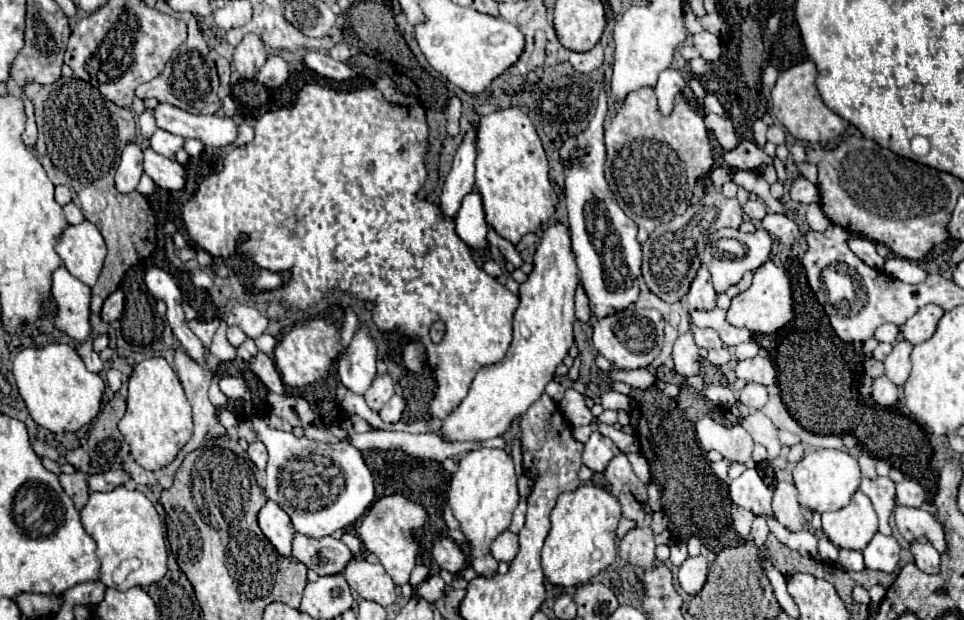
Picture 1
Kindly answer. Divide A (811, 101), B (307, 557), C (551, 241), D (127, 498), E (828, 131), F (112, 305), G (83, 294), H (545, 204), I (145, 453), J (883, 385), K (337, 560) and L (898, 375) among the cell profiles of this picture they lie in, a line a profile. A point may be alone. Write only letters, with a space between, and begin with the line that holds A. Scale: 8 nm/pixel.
A E
B K
C
D
F
G
H
I
J
L

